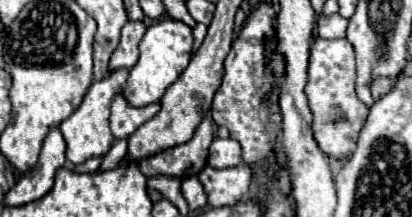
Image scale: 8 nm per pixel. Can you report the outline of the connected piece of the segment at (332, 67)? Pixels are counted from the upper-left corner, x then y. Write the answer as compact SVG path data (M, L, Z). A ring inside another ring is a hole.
M320 37L310 39L310 65L304 93L312 111L312 133L320 151L328 159L348 159L356 149L356 139L366 123L368 107L360 103L354 91L356 61L354 47L346 39L326 41Z

